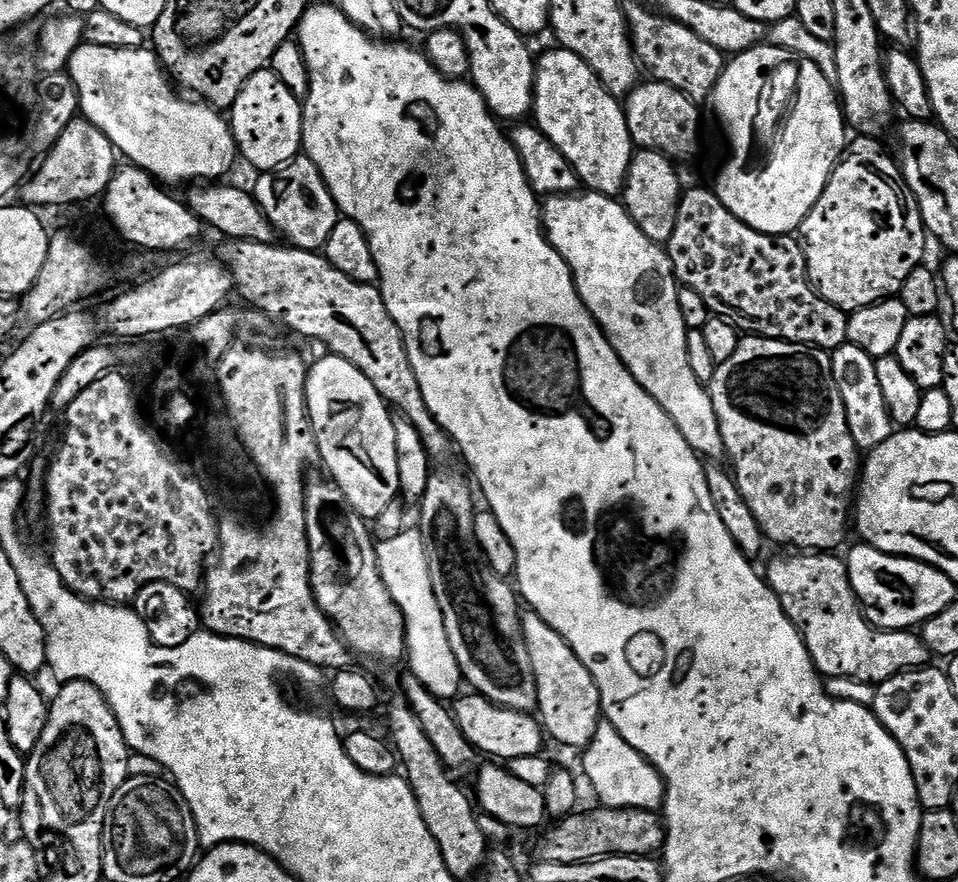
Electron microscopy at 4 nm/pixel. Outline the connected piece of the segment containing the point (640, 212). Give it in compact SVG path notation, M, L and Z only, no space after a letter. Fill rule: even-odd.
M640 150L630 162L628 183L624 186L622 203L624 209L634 218L638 230L650 238L650 242L661 246L667 245L668 239L674 234L678 223L680 209L680 176L676 173L677 165L669 156L658 154L654 150Z

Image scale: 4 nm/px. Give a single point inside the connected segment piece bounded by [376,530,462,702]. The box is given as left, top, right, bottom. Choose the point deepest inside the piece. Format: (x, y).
(403, 564)

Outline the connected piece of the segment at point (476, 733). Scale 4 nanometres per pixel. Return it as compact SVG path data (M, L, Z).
M464 694L451 705L462 734L471 742L477 753L486 755L496 762L509 762L516 758L541 755L540 743L546 740L542 725L535 715L510 710L490 702L479 694Z

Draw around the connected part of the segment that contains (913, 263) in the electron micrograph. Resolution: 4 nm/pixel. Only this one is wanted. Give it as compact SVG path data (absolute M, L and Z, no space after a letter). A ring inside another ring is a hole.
M857 135L855 139L840 157L840 163L828 179L826 190L822 190L822 198L818 198L798 229L808 263L808 277L812 279L816 293L849 314L877 304L880 300L895 297L902 290L902 282L906 282L912 271L925 263L926 241L926 229L918 202L908 189L899 163L893 157L892 160L888 157L879 139L862 135Z

